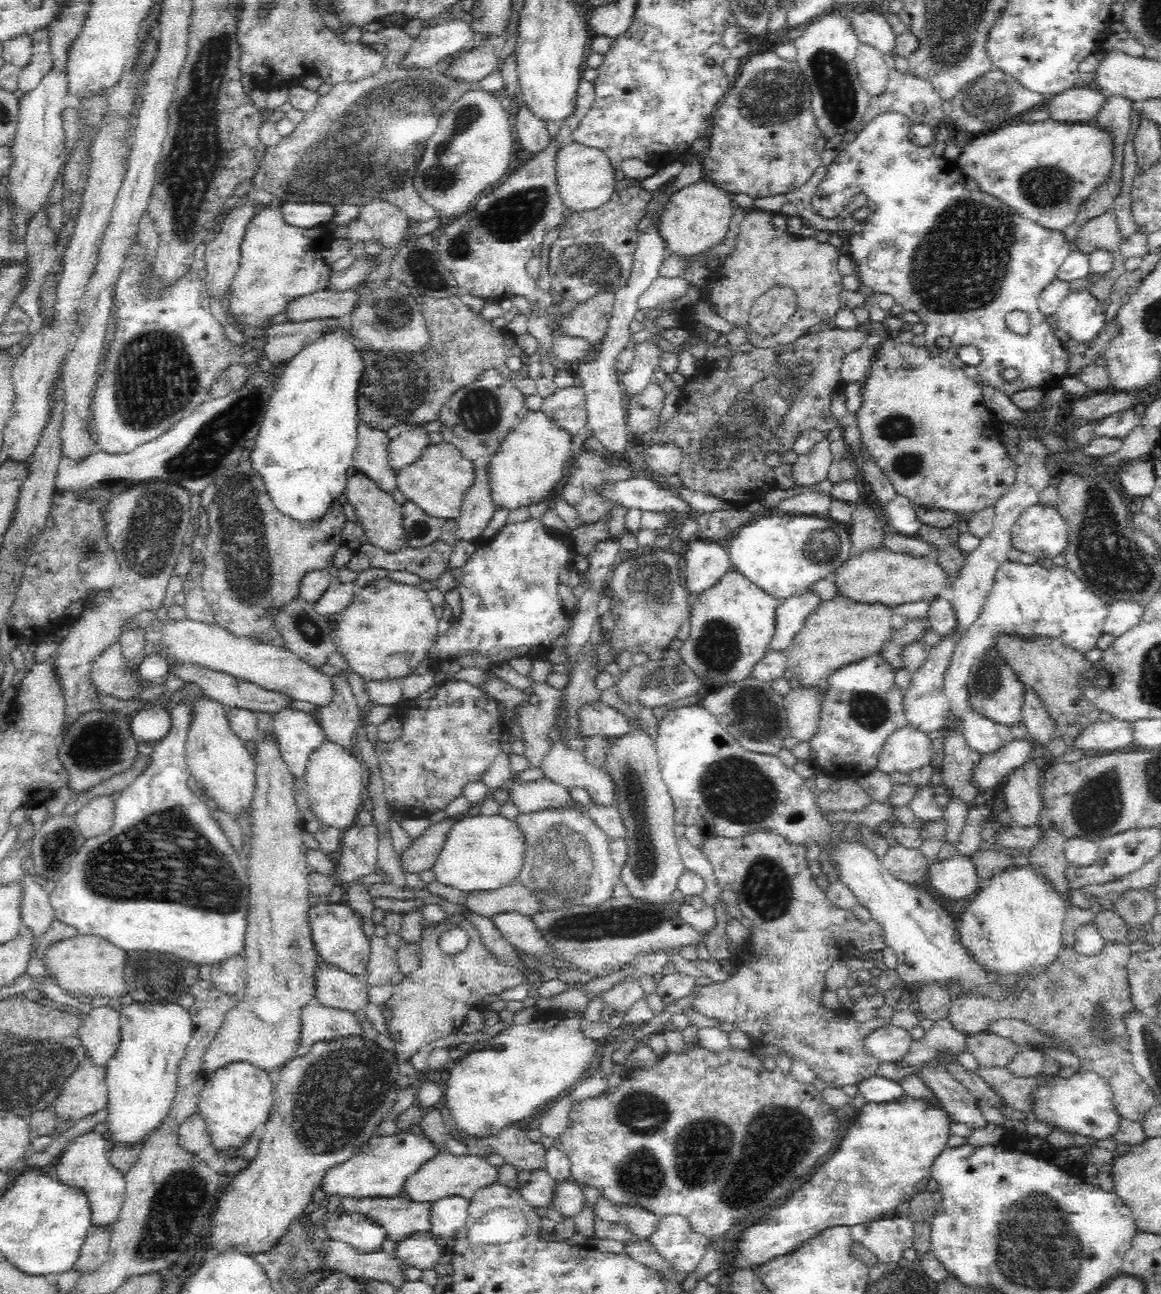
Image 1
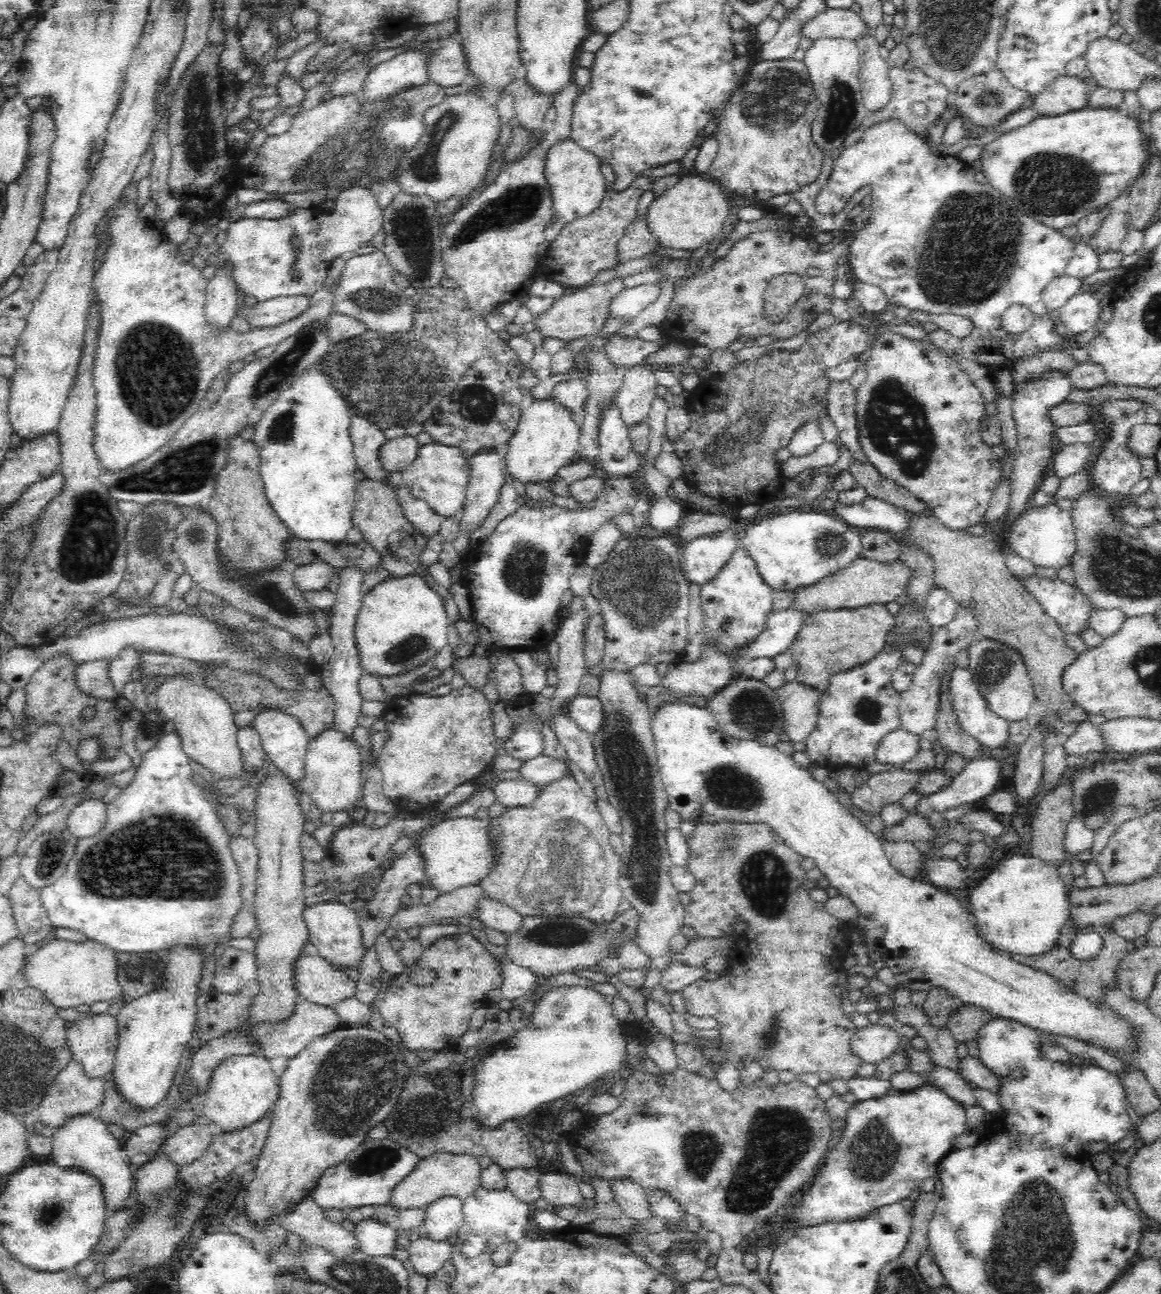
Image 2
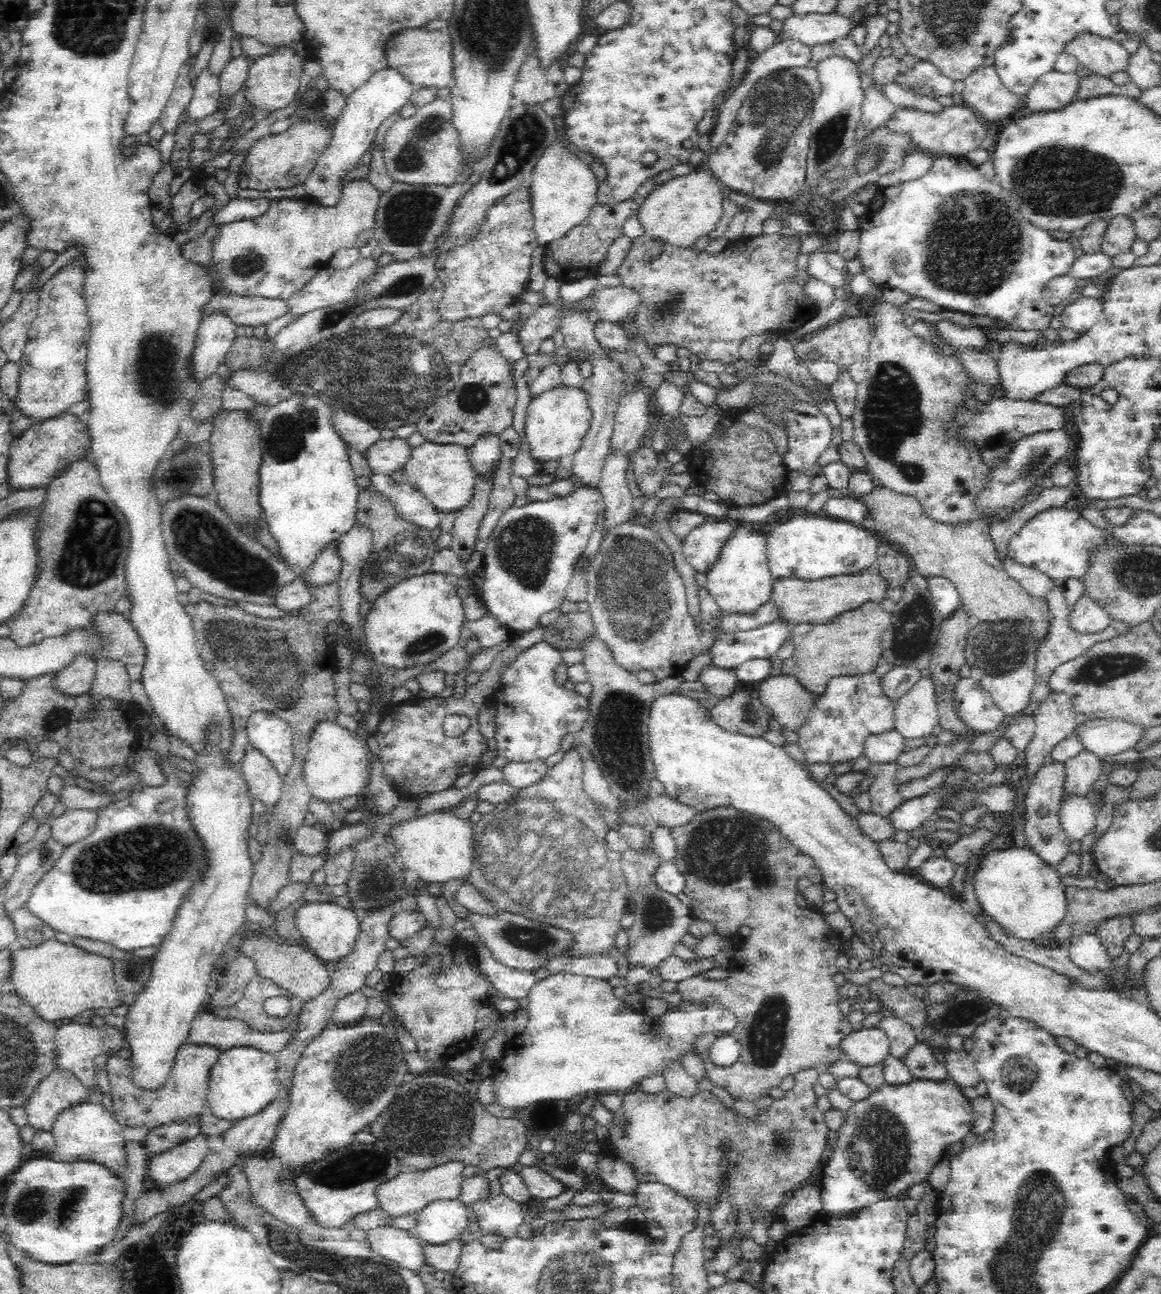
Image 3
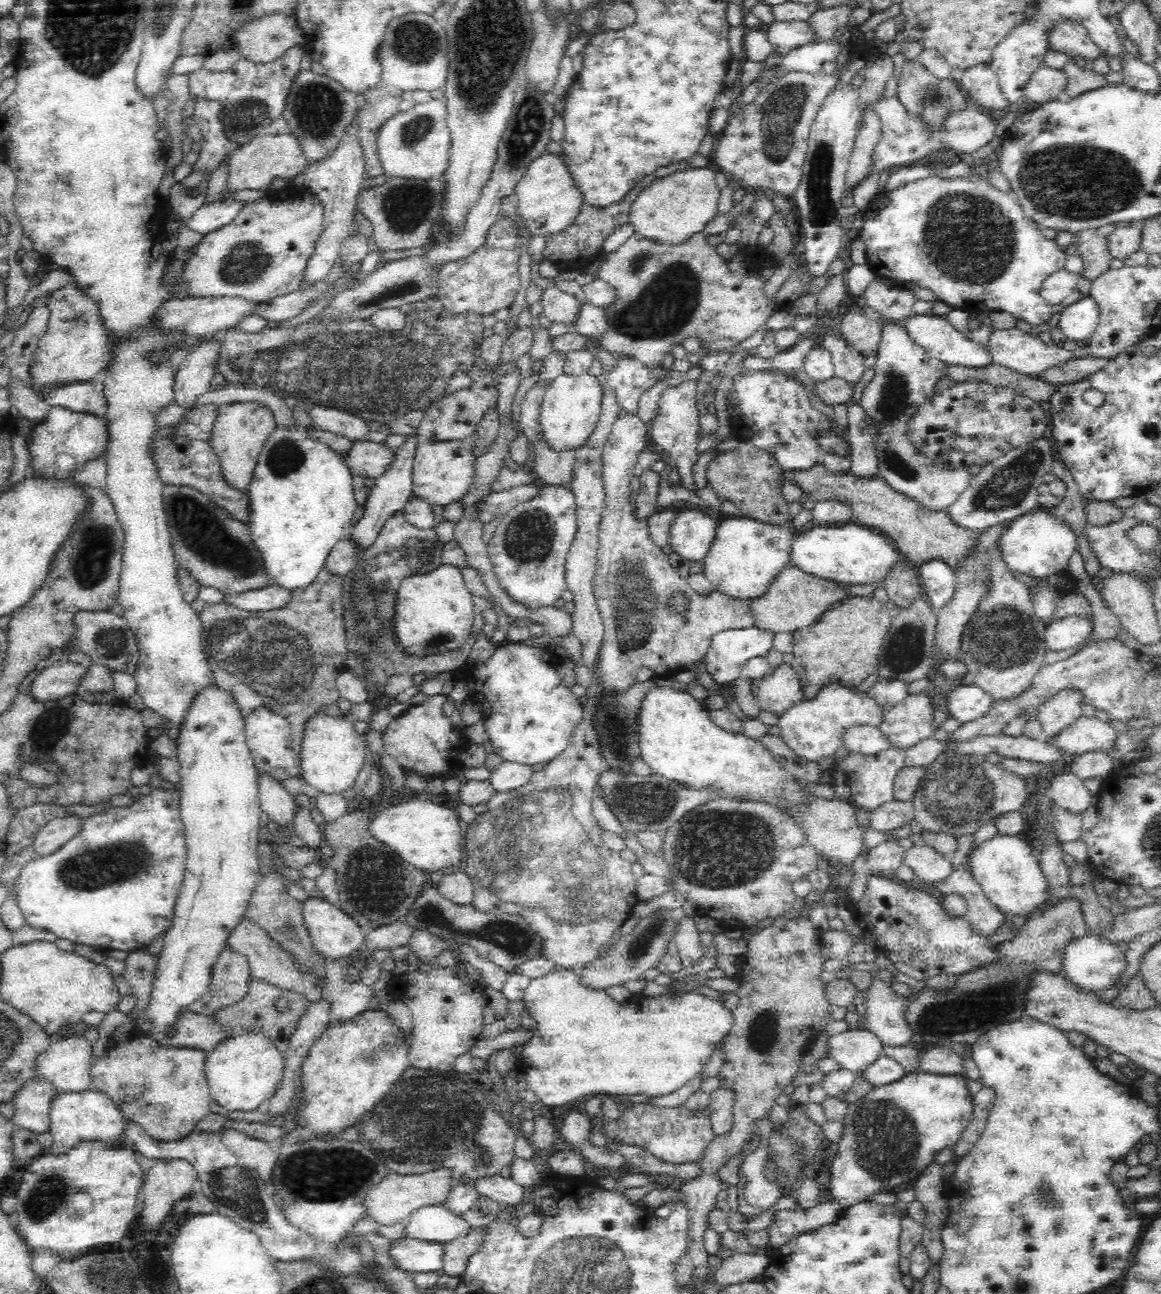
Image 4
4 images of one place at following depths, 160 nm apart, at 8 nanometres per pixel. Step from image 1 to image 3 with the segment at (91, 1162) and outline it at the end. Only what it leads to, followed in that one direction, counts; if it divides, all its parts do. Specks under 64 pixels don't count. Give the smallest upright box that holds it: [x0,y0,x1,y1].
[51,1102,128,1180]

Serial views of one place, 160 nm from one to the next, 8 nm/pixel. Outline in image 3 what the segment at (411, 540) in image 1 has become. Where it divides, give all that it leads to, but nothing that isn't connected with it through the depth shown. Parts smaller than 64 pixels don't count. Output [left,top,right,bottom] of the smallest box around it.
[348,448,442,532]

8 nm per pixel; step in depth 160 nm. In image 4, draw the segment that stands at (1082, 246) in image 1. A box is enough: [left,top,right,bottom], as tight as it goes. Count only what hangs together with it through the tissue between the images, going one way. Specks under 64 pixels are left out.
[1107,220,1142,261]

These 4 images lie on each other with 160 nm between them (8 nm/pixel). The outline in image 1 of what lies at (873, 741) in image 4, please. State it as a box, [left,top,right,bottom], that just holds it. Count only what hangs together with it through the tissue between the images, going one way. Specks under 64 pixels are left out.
[877,725,935,776]

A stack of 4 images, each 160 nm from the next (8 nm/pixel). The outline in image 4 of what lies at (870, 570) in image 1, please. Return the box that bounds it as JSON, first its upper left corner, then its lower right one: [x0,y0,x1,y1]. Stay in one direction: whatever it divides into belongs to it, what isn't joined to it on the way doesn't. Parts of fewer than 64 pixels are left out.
[750,565,852,632]

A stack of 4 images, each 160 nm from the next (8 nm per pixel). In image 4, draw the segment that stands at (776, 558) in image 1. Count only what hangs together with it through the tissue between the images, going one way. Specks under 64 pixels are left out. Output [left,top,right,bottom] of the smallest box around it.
[788,521,898,585]

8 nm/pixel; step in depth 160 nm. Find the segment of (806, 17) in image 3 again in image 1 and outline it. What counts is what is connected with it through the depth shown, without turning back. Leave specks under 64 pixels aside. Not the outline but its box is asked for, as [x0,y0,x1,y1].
[848,11,896,56]

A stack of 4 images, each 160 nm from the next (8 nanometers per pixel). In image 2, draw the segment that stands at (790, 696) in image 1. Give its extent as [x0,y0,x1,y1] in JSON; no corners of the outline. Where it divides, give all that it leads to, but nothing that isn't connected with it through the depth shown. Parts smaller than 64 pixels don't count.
[776,680,822,742]

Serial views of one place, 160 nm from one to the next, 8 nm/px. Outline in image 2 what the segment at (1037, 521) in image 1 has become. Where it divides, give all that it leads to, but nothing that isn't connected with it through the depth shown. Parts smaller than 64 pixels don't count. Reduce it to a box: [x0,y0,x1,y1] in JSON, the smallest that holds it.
[1004,503,1075,569]

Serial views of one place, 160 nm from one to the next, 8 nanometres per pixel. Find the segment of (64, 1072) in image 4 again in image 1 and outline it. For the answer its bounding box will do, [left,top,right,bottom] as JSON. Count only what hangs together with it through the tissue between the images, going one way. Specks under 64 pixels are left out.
[78,1005,121,1066]

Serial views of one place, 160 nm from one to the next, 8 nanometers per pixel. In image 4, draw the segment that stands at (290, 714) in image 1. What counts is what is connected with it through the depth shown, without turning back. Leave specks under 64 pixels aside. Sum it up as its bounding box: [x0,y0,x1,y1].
[244,708,295,780]

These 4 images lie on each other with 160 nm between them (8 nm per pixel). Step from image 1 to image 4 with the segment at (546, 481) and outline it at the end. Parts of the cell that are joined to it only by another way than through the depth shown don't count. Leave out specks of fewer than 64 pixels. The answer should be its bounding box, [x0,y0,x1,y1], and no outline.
[537,376,602,453]

